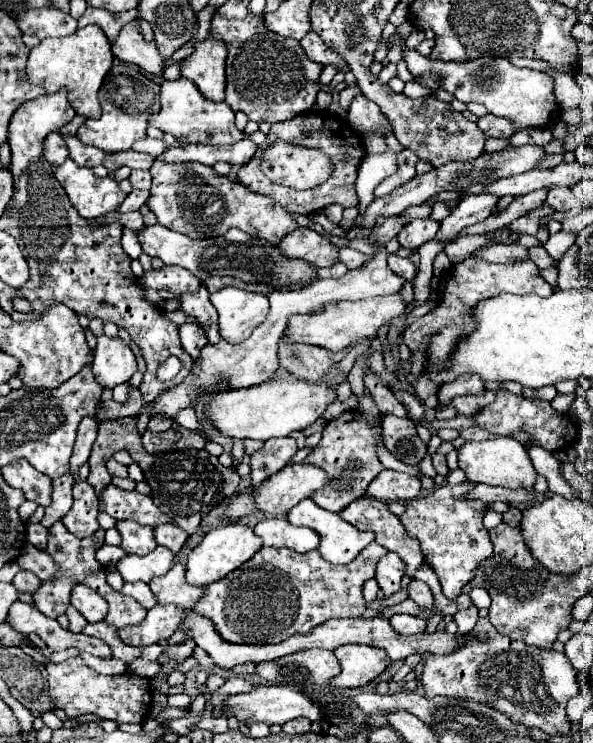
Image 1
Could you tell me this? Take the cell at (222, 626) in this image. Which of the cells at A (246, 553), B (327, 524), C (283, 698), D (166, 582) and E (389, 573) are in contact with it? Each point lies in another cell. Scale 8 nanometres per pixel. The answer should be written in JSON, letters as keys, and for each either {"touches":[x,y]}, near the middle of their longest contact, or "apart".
{"A":{"touches":[235,568]},"B":{"touches":[344,563]},"C":"apart","D":{"touches":[201,597]},"E":{"touches":[377,563]}}

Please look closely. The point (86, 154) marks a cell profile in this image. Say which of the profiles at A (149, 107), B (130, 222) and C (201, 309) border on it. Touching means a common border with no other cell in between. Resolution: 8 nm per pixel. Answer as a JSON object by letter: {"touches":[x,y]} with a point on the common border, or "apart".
{"A":{"touches":[91,145]},"B":"apart","C":"apart"}

